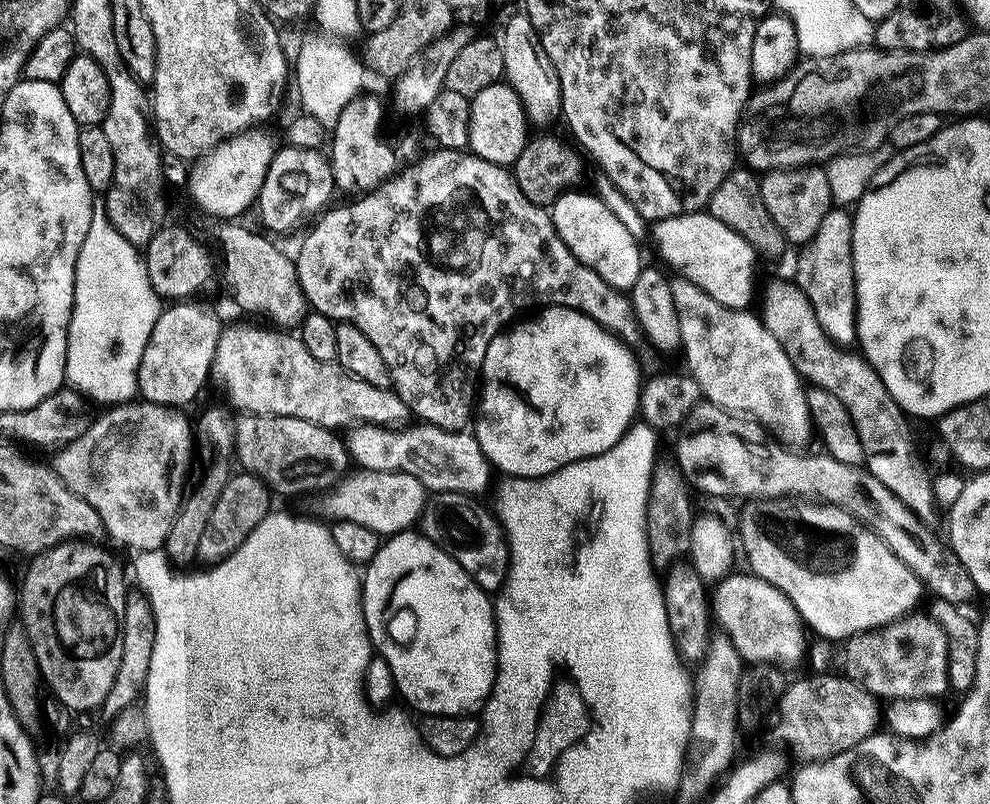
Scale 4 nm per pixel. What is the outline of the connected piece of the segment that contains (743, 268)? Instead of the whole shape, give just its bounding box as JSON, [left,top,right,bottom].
[650,211,758,310]

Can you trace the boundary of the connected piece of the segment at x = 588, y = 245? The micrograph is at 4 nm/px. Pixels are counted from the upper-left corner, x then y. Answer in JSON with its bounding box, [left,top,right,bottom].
[550,190,642,290]

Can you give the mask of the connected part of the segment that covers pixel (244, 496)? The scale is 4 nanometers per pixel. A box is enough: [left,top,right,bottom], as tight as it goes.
[198,470,273,562]

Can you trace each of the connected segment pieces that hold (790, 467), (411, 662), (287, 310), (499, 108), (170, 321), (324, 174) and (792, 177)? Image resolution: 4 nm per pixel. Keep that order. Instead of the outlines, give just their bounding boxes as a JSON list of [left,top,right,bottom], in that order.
[[675,402,974,606],[362,530,496,716],[220,222,310,330],[468,82,530,165],[136,302,222,408],[254,147,334,233],[760,166,834,245]]

